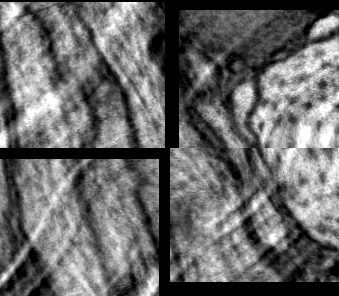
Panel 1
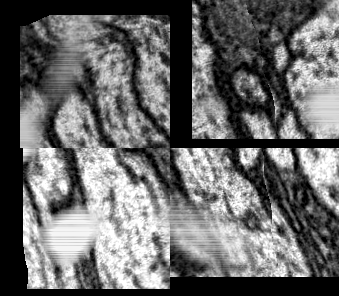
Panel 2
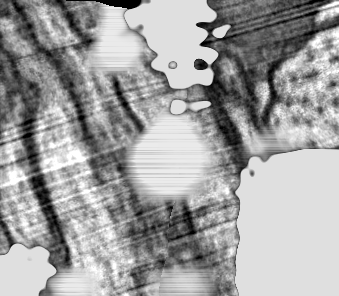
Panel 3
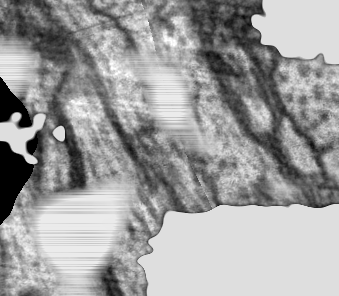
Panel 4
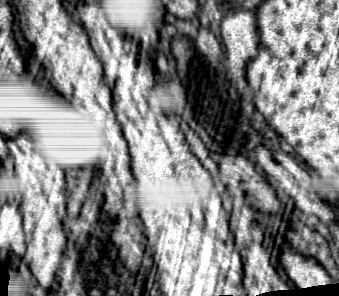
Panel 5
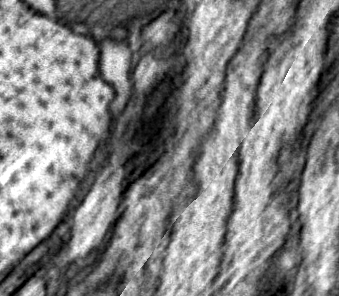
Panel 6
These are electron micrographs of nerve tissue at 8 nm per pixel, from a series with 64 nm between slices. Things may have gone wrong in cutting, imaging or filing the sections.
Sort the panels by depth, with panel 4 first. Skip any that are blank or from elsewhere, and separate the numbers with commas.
4, 2, 3, 1, 6, 5

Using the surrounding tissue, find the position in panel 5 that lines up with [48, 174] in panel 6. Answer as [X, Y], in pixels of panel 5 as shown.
[324, 139]

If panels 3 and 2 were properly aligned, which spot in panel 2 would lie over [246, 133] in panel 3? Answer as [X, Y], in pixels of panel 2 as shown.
[257, 130]

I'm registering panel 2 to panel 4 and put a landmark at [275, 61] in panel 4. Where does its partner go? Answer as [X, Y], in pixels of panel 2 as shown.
[291, 61]

